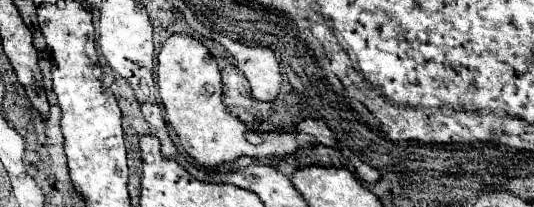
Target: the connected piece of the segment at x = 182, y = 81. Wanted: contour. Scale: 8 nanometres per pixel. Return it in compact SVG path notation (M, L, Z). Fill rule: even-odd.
M172 35L164 41L160 53L158 53L158 87L160 87L160 97L162 97L162 105L164 105L164 113L168 119L168 125L174 129L174 133L180 139L182 149L198 161L198 165L206 167L206 169L216 169L218 165L224 163L234 163L236 159L248 155L248 157L286 157L290 153L294 153L298 147L302 147L302 135L312 135L318 139L318 143L322 145L332 145L338 147L334 133L328 129L328 125L324 121L316 121L316 119L304 119L298 129L294 133L264 133L262 135L262 143L260 145L252 145L246 141L244 137L244 125L238 121L238 117L230 115L220 99L222 93L222 81L220 81L220 71L216 61L208 55L208 49L204 45L200 45L198 41L194 41L188 35Z

